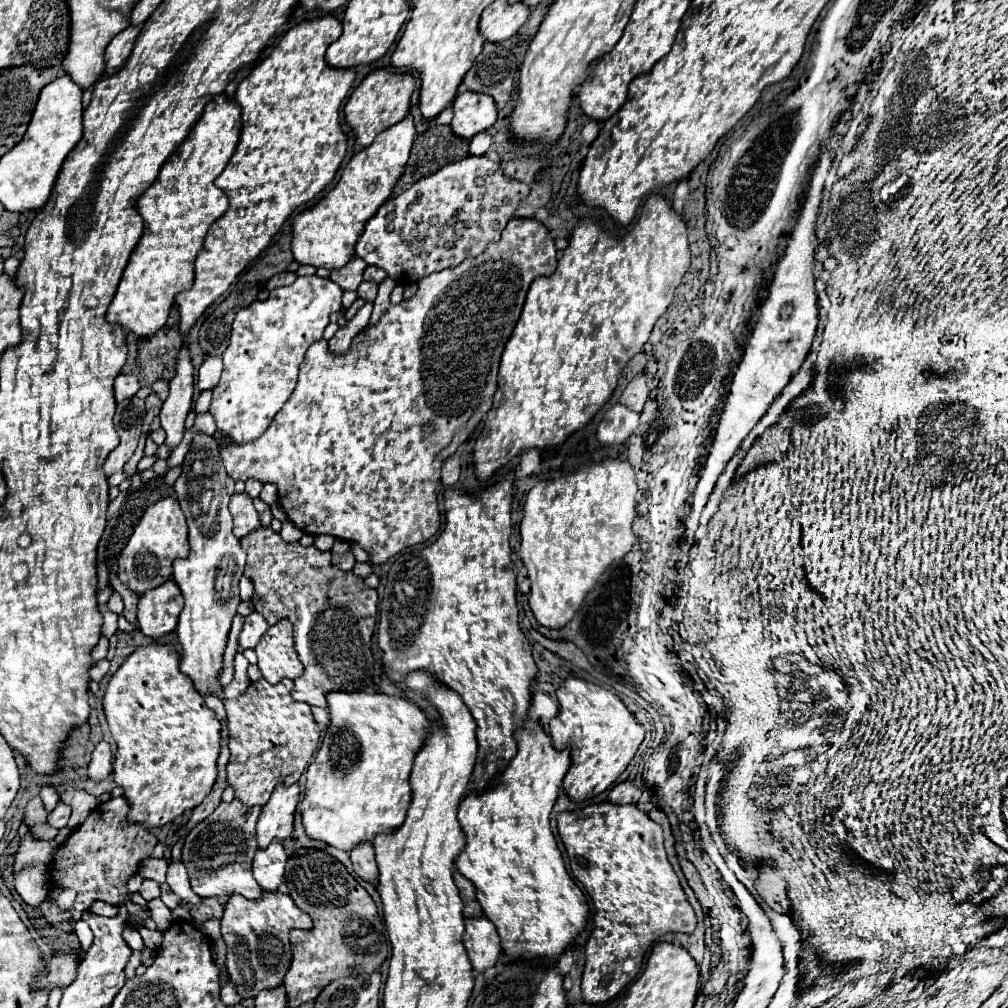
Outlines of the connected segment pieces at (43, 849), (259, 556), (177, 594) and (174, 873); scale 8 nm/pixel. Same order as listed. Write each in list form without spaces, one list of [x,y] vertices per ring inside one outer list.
[[[27,834],[21,842],[19,842],[19,852],[15,856],[15,870],[29,866],[29,864],[49,864],[53,860],[53,856],[58,850],[58,844],[55,840],[33,840],[31,834]]]
[[[259,528],[241,540],[241,548],[247,552],[245,576],[253,580],[255,594],[251,598],[255,610],[265,616],[265,620],[273,626],[279,620],[287,618],[295,628],[295,648],[299,660],[305,668],[305,674],[295,680],[295,688],[291,696],[295,700],[307,702],[311,706],[327,708],[325,694],[341,690],[341,692],[363,692],[373,690],[373,654],[371,654],[371,638],[377,622],[377,592],[365,586],[363,578],[353,572],[343,572],[331,564],[331,552],[321,552],[315,546],[301,546],[283,542],[279,534],[271,528]]]
[[[167,580],[155,590],[149,590],[139,598],[137,624],[149,638],[161,638],[175,630],[177,618],[183,610],[181,590],[173,580]]]
[[[169,862],[169,872],[167,872],[167,884],[171,886],[171,890],[181,896],[183,900],[187,900],[189,904],[199,904],[199,896],[191,890],[189,886],[189,876],[187,870],[183,866],[183,862]]]

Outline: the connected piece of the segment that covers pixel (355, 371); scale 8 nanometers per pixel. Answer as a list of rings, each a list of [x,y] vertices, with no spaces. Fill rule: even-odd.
[[[511,218],[507,228],[503,230],[499,242],[491,242],[487,246],[487,250],[483,250],[483,254],[479,254],[475,258],[467,258],[455,268],[447,268],[443,272],[435,272],[431,276],[421,278],[417,294],[409,300],[389,306],[389,310],[379,318],[377,324],[367,326],[365,330],[361,330],[353,338],[351,348],[345,354],[331,354],[327,348],[329,346],[327,340],[317,340],[313,346],[309,346],[305,360],[301,364],[301,370],[299,370],[297,388],[291,394],[291,398],[285,402],[285,406],[279,410],[279,414],[275,416],[271,426],[265,430],[265,434],[261,434],[257,440],[251,440],[247,444],[229,444],[229,446],[221,448],[221,462],[227,470],[227,474],[235,482],[237,480],[245,482],[249,478],[255,478],[263,484],[275,482],[279,488],[279,504],[283,506],[287,518],[295,524],[295,528],[299,528],[311,536],[329,534],[339,540],[355,542],[371,554],[373,564],[387,562],[389,558],[393,558],[397,552],[401,552],[403,548],[407,548],[411,544],[427,542],[441,528],[441,516],[439,516],[439,506],[437,506],[437,494],[441,490],[441,470],[435,470],[433,462],[435,462],[437,454],[445,446],[449,446],[457,428],[467,424],[467,420],[473,416],[473,412],[483,402],[493,398],[493,394],[497,390],[497,370],[499,370],[501,354],[503,354],[507,340],[511,338],[511,332],[513,332],[517,320],[519,320],[527,290],[535,278],[551,276],[555,272],[555,268],[557,268],[557,248],[555,248],[553,238],[549,236],[547,226],[537,222],[535,218]],[[479,316],[489,316],[489,318],[479,322],[477,320]],[[427,424],[431,424],[435,428],[431,434],[425,432]]]

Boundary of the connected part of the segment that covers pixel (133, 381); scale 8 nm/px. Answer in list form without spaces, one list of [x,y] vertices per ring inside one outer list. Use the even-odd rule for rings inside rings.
[[[119,374],[115,378],[115,400],[117,402],[123,402],[127,398],[133,398],[139,390],[139,382],[137,382],[137,376],[133,374]]]

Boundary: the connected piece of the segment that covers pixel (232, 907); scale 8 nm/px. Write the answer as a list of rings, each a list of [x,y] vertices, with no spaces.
[[[263,892],[259,900],[247,900],[239,894],[229,896],[225,914],[221,918],[221,934],[227,944],[227,972],[229,980],[241,998],[255,998],[261,990],[277,988],[291,966],[289,930],[311,930],[313,920],[295,906],[291,896],[281,892]]]

